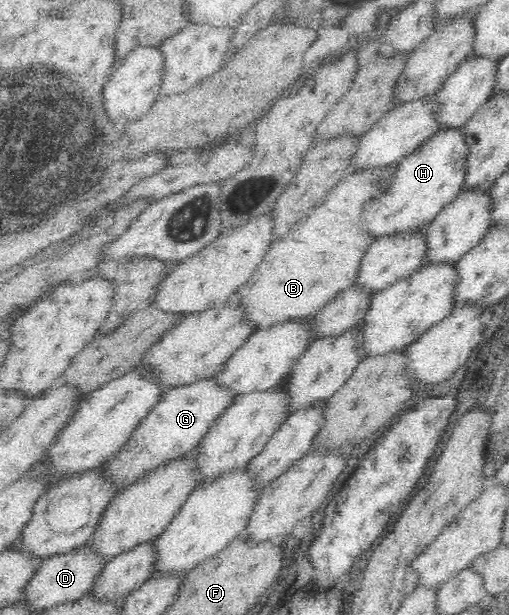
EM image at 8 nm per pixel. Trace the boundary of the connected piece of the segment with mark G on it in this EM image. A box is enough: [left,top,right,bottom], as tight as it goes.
[100,378,234,493]

